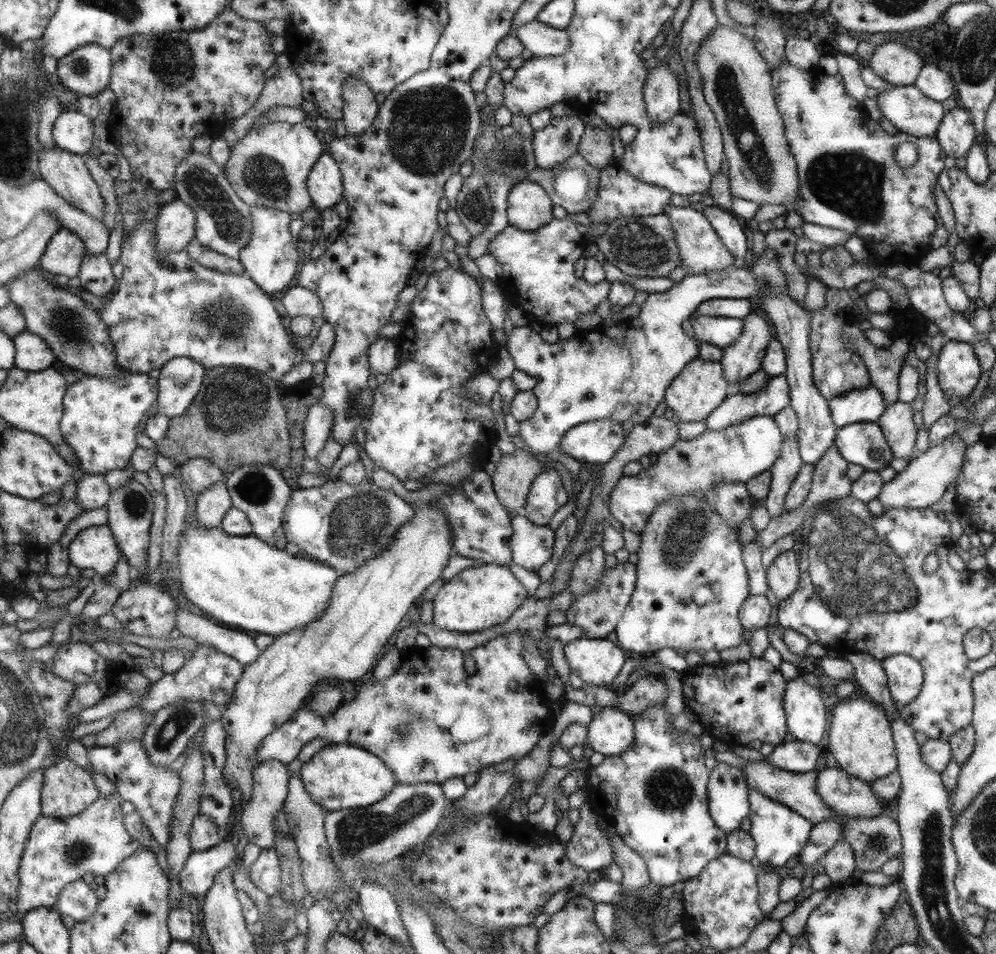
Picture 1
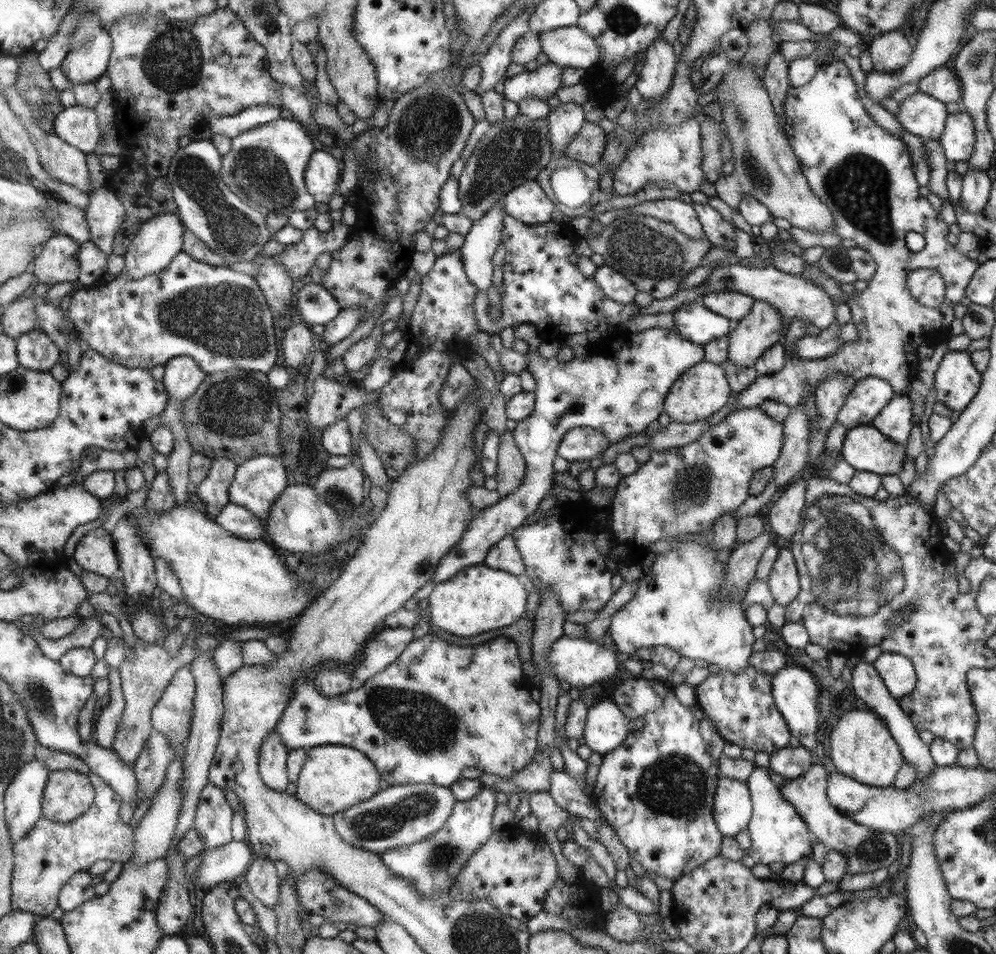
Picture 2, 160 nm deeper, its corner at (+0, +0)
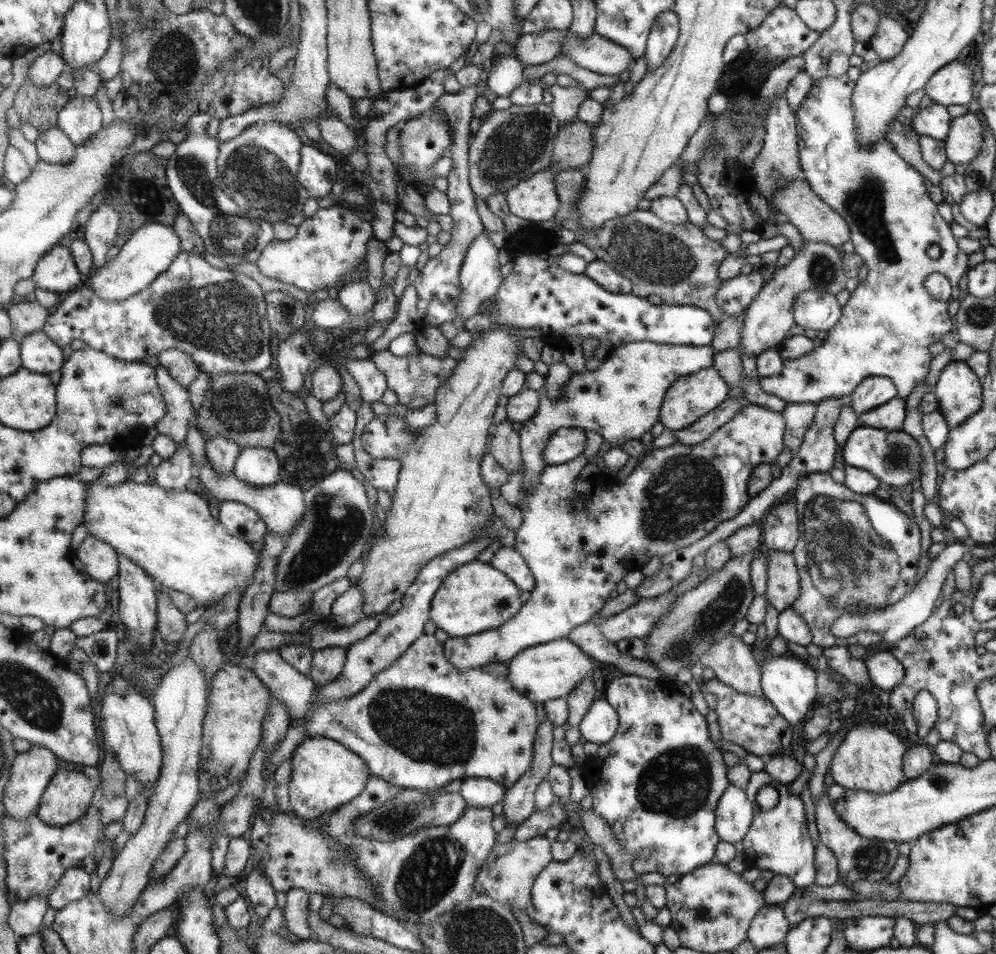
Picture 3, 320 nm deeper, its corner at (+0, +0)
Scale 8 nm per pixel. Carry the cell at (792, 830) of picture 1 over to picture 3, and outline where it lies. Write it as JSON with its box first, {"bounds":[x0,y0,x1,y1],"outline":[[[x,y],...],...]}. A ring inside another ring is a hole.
{"bounds":[742,771,816,889],"outline":[[[757,771],[750,774],[744,793],[755,806],[755,792],[761,786],[773,786],[779,793],[779,802],[771,810],[755,808],[749,832],[742,840],[745,868],[770,870],[773,875],[787,876],[796,889],[809,887],[816,879],[813,872],[813,844],[807,834],[807,822],[803,816],[803,802],[799,794],[791,794],[787,786],[773,780],[767,772]]]}

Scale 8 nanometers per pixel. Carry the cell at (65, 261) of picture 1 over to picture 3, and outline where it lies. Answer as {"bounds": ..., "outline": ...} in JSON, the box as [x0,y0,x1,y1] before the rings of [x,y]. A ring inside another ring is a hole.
{"bounds":[32,245,86,295],"outline":[[[57,245],[40,260],[32,279],[39,288],[57,295],[78,290],[86,281],[70,247],[62,245]]]}

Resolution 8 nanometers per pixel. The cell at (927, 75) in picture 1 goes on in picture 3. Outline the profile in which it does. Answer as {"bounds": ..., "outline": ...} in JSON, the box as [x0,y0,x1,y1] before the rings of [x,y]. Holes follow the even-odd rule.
{"bounds":[922,61,972,107],"outline":[[[954,61],[936,71],[922,89],[932,102],[946,107],[967,104],[971,100],[971,84],[972,69]]]}

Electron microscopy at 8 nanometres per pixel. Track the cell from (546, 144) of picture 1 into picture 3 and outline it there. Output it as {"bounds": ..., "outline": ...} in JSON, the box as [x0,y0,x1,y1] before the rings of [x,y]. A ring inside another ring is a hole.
{"bounds":[547,82,588,127],"outline":[[[555,82],[547,89],[550,91],[552,101],[550,107],[553,116],[557,119],[560,127],[570,123],[576,115],[577,109],[585,99],[588,98],[588,91],[579,83],[573,86],[561,87]]]}

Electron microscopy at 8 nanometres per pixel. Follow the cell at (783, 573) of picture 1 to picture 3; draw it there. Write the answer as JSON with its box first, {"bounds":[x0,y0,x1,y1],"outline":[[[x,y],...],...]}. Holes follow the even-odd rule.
{"bounds":[762,550,800,613],"outline":[[[766,550],[765,553],[766,589],[762,595],[780,613],[784,608],[791,607],[800,595],[798,568],[795,568],[793,555],[789,552]]]}

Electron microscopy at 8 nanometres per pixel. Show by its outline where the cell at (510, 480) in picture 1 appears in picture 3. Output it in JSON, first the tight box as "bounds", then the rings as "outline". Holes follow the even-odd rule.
{"bounds":[487,419,522,476],"outline":[[[505,419],[493,425],[487,444],[487,453],[495,458],[497,464],[501,465],[509,476],[522,462],[519,445],[518,432],[515,432],[511,423]]]}

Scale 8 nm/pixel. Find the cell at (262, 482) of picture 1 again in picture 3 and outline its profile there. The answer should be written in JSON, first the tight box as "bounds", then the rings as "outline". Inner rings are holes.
{"bounds":[234,448,281,487],"outline":[[[243,448],[234,473],[248,485],[266,487],[281,481],[281,468],[276,449]]]}

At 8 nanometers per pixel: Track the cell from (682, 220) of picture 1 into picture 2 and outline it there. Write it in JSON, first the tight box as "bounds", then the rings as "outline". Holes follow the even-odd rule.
{"bounds":[627,200,705,240],"outline":[[[653,200],[652,202],[636,203],[627,214],[635,213],[643,216],[656,217],[657,220],[668,221],[682,233],[693,240],[705,239],[696,211],[690,203],[674,200]]]}

